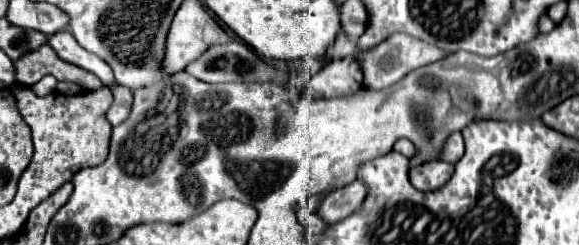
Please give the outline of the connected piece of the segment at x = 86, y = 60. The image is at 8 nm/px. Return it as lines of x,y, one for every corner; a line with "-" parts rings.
59,31
59,33
51,35
49,37
49,45
57,51
57,55
63,61
73,63
73,65
77,65
77,67
81,67
81,69
97,75
101,79
101,83
107,85
107,87
115,85
115,77
113,77
111,67
103,59
99,59
97,55
93,55
91,51
83,49
77,43
77,39
73,39
73,35
69,31

